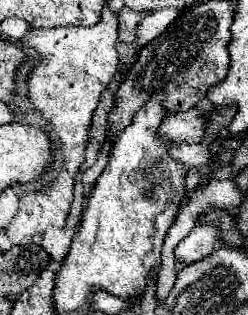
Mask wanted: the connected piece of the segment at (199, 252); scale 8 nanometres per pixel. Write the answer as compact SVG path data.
M200 225L200 227L194 227L190 235L178 243L178 247L174 249L174 259L182 261L184 265L190 265L210 255L218 245L220 245L218 227Z

